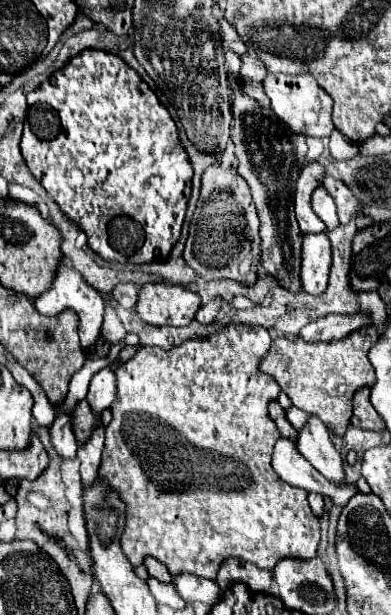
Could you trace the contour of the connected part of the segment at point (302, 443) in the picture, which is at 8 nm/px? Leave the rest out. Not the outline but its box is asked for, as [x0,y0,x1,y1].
[298,417,346,485]

